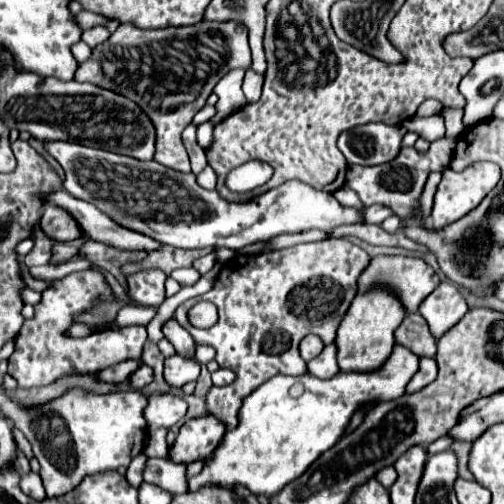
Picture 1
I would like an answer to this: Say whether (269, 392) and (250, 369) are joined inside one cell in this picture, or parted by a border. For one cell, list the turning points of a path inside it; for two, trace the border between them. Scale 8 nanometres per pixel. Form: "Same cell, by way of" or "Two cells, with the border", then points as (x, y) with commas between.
Two cells, with the border (239, 418), (238, 413), (243, 405), (243, 400), (246, 400), (247, 396), (250, 396), (261, 384), (264, 384), (276, 375), (300, 376), (304, 374)

